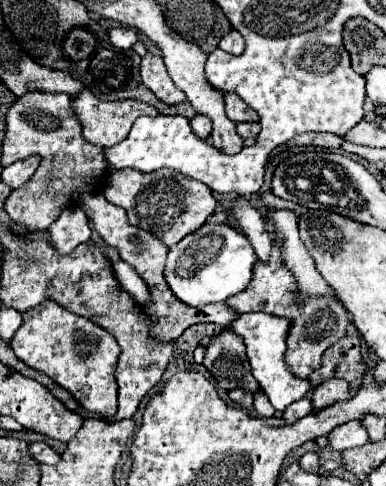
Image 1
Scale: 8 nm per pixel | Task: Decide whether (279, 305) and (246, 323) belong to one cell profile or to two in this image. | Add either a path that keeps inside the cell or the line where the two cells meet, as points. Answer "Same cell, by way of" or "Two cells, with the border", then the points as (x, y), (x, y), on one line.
Two cells, with the border (240, 315), (246, 313), (267, 313), (281, 318), (286, 318), (289, 321), (289, 333), (286, 341), (287, 349), (285, 350), (286, 364)

